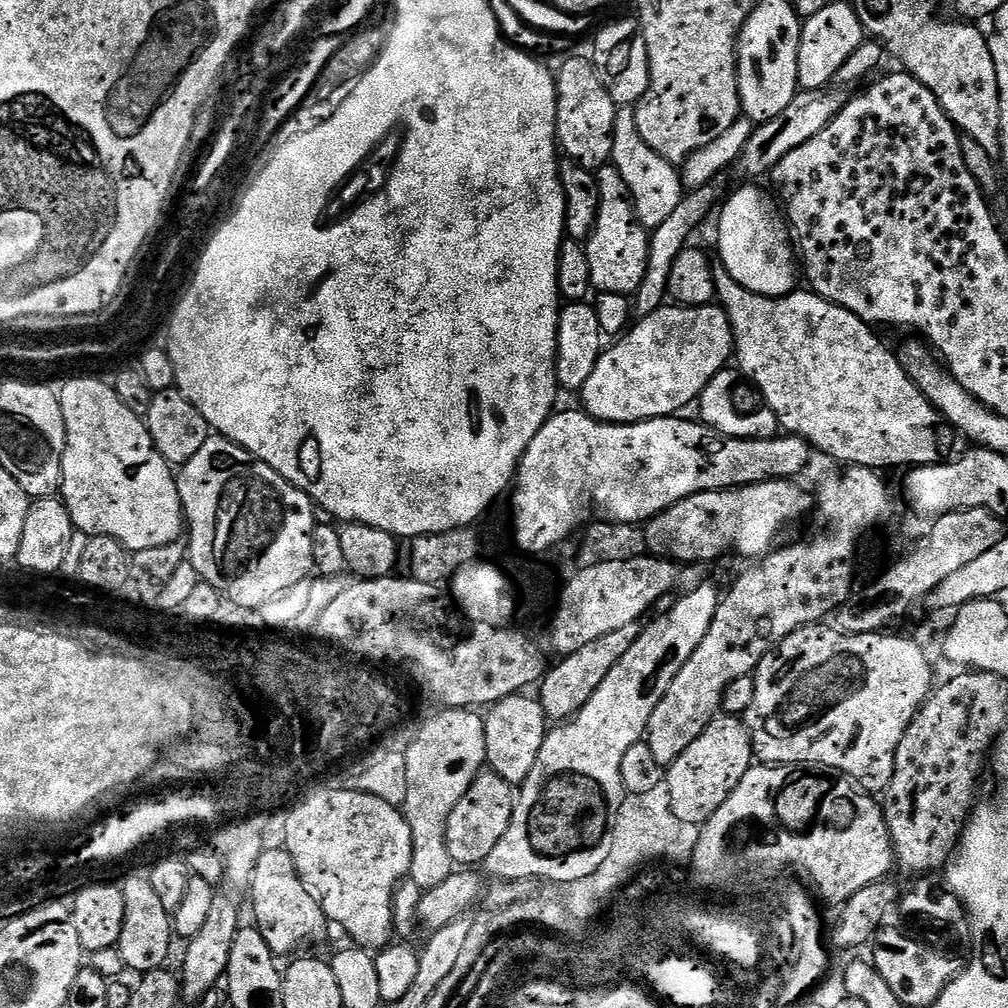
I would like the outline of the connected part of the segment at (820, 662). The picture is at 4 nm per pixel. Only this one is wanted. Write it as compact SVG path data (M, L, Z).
M827 623L808 624L797 632L792 632L781 644L767 652L762 662L757 666L754 679L754 702L748 707L746 723L748 733L752 736L752 750L757 761L773 766L778 764L798 764L801 766L819 766L835 770L855 782L863 791L869 794L883 793L890 786L890 778L894 778L894 762L898 754L898 746L902 742L902 734L910 726L925 700L933 691L932 664L924 653L925 645L919 639L911 640L908 636L884 636L880 632L858 632L849 634L839 627L827 628Z

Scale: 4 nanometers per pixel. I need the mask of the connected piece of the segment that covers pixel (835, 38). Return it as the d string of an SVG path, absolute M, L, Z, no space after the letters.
M834 2L822 10L818 10L818 14L807 17L800 29L800 45L798 46L798 82L800 88L804 90L828 88L835 81L838 70L842 70L842 62L846 62L846 58L850 58L850 54L854 54L854 50L858 50L858 46L863 44L865 39L864 27L856 11L852 9L851 3Z

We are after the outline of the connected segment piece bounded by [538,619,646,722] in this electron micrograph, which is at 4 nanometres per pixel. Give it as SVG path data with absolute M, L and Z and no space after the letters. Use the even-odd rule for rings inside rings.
M643 619L628 620L626 626L618 630L610 630L610 634L602 634L602 638L594 638L594 642L589 642L587 646L582 646L582 650L574 650L574 654L563 657L559 662L545 671L539 681L538 699L540 705L544 707L544 715L552 722L563 722L572 719L586 702L590 702L590 694L602 686L602 678L610 674L614 666L618 666L618 658L638 642L640 635L644 633L646 624Z

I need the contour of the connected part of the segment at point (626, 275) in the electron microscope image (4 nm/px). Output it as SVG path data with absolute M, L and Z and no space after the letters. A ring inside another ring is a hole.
M611 166L595 169L598 182L598 218L586 241L590 278L597 293L609 292L631 297L646 278L649 229L642 227L632 205L632 195L622 174Z

